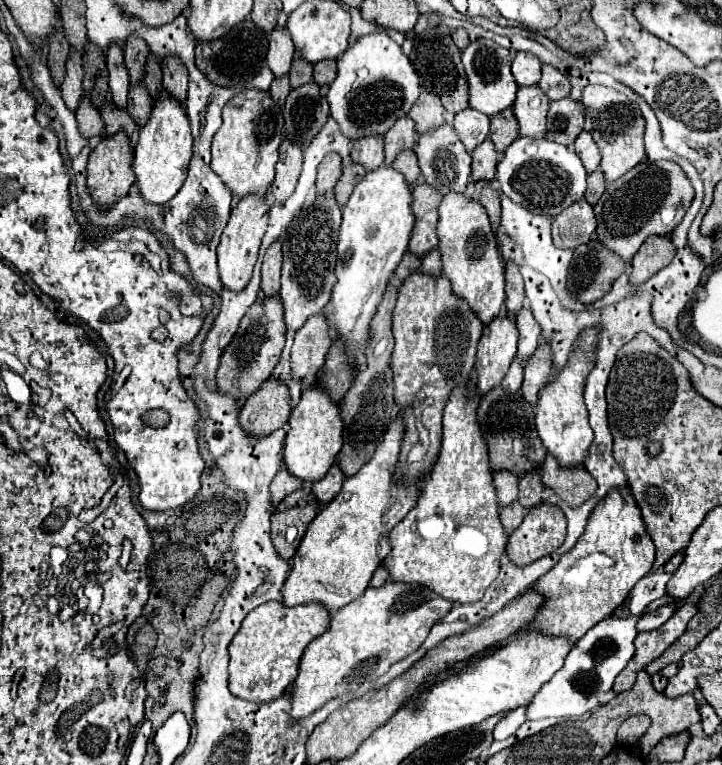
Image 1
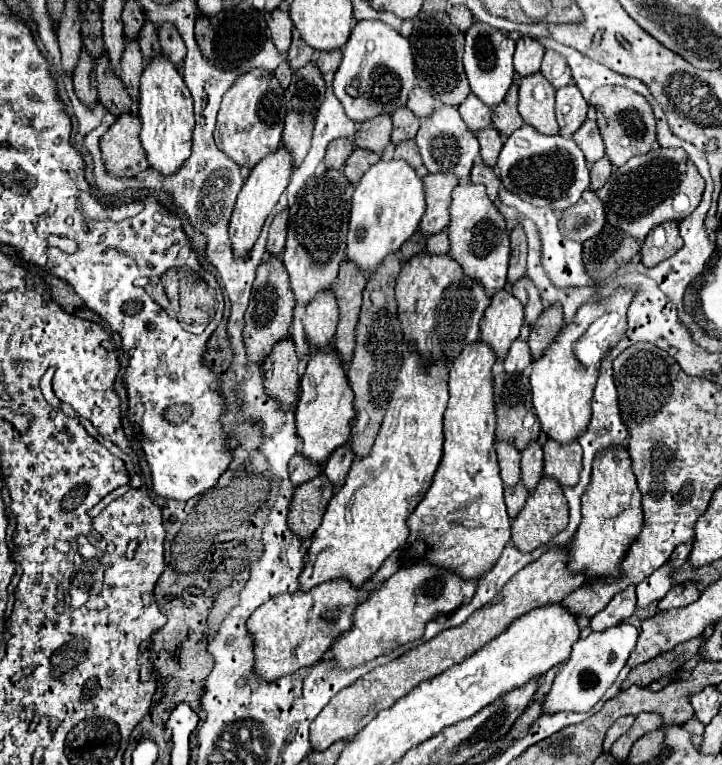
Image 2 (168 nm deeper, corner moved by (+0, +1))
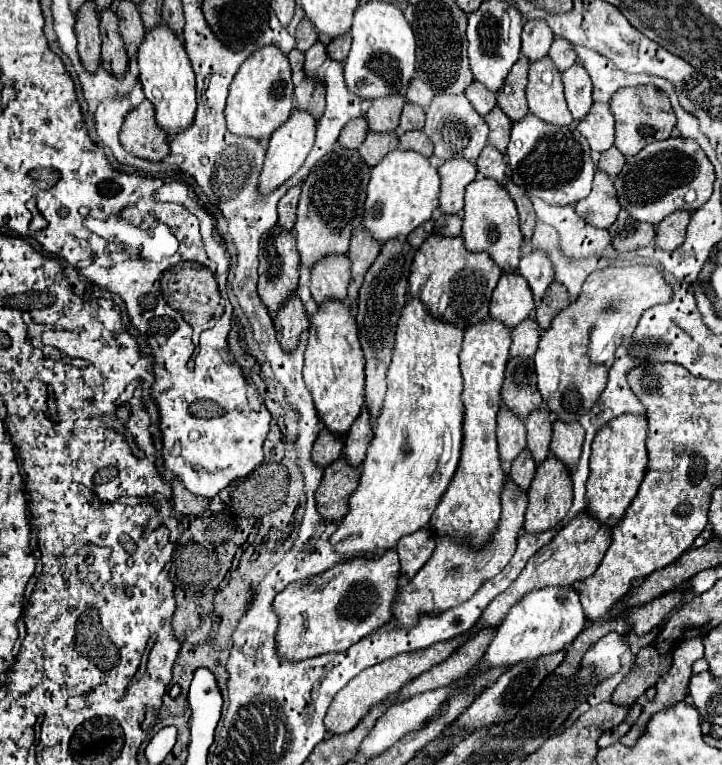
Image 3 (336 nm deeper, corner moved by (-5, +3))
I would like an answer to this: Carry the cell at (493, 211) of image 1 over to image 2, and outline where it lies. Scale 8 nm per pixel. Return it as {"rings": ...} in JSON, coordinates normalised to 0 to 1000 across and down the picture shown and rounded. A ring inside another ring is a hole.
{"rings":[[[659,212],[659,214],[657,214],[657,220],[654,220],[654,225],[651,225],[651,235],[654,235],[657,241],[670,241],[670,243],[676,246],[676,256],[679,256],[679,261],[681,261],[681,264],[687,264],[687,261],[690,261],[693,235],[690,235],[690,230],[687,230],[684,220],[673,217],[670,212]]]}

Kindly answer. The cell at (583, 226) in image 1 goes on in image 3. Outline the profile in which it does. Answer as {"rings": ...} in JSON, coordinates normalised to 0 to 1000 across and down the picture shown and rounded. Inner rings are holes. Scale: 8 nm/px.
{"rings":[[[827,225],[821,235],[821,248],[810,261],[802,261],[796,267],[799,282],[810,285],[819,295],[827,298],[843,298],[860,275],[855,264],[855,254],[849,246],[849,235],[838,225]]]}

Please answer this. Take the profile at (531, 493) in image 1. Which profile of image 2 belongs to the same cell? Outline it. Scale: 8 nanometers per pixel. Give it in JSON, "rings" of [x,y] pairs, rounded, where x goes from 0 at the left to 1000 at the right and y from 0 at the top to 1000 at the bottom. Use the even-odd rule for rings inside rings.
{"rings":[[[737,575],[723,591],[723,627],[731,641],[740,641],[748,622],[751,622],[753,601],[751,601],[751,583],[745,575]]]}

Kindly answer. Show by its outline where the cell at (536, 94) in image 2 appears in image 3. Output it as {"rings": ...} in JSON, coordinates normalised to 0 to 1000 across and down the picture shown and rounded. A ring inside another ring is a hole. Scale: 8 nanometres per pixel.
{"rings":[[[755,73],[747,81],[738,81],[733,89],[730,133],[733,146],[760,162],[788,165],[794,159],[791,146],[780,128],[777,97],[766,86],[760,73]]]}

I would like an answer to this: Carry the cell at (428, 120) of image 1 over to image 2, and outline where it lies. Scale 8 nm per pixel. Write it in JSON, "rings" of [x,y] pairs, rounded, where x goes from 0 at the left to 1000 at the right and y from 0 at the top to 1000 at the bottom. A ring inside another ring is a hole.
{"rings":[[[573,112],[568,125],[565,125],[565,136],[562,136],[579,154],[587,154],[587,152],[596,152],[604,141],[604,133],[601,128],[596,125],[596,120]]]}

